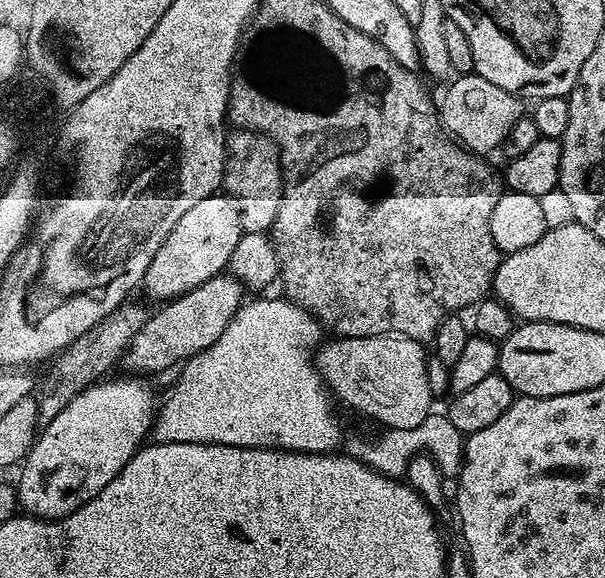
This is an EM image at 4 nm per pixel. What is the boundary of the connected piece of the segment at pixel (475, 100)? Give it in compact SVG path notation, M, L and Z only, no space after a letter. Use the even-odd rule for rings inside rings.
M459 74L449 83L442 102L440 98L440 126L449 137L453 138L460 146L479 156L489 155L489 150L497 151L502 145L502 141L512 132L512 128L524 116L523 99L517 94L508 92L504 88L496 88L496 84L491 84L489 80L484 80L484 76L479 74Z

